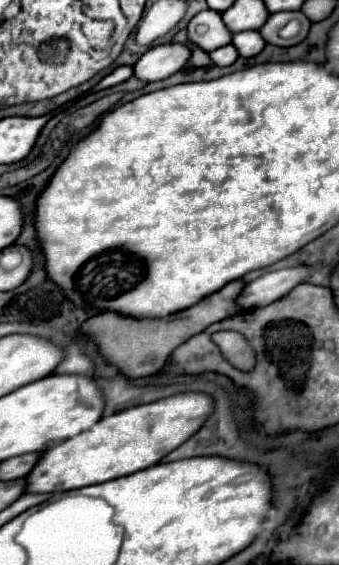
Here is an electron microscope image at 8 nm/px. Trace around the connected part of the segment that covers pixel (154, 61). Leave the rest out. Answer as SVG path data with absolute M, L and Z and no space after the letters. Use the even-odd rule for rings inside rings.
M164 43L148 49L140 61L134 65L134 75L142 81L160 81L178 73L192 51L182 43Z

